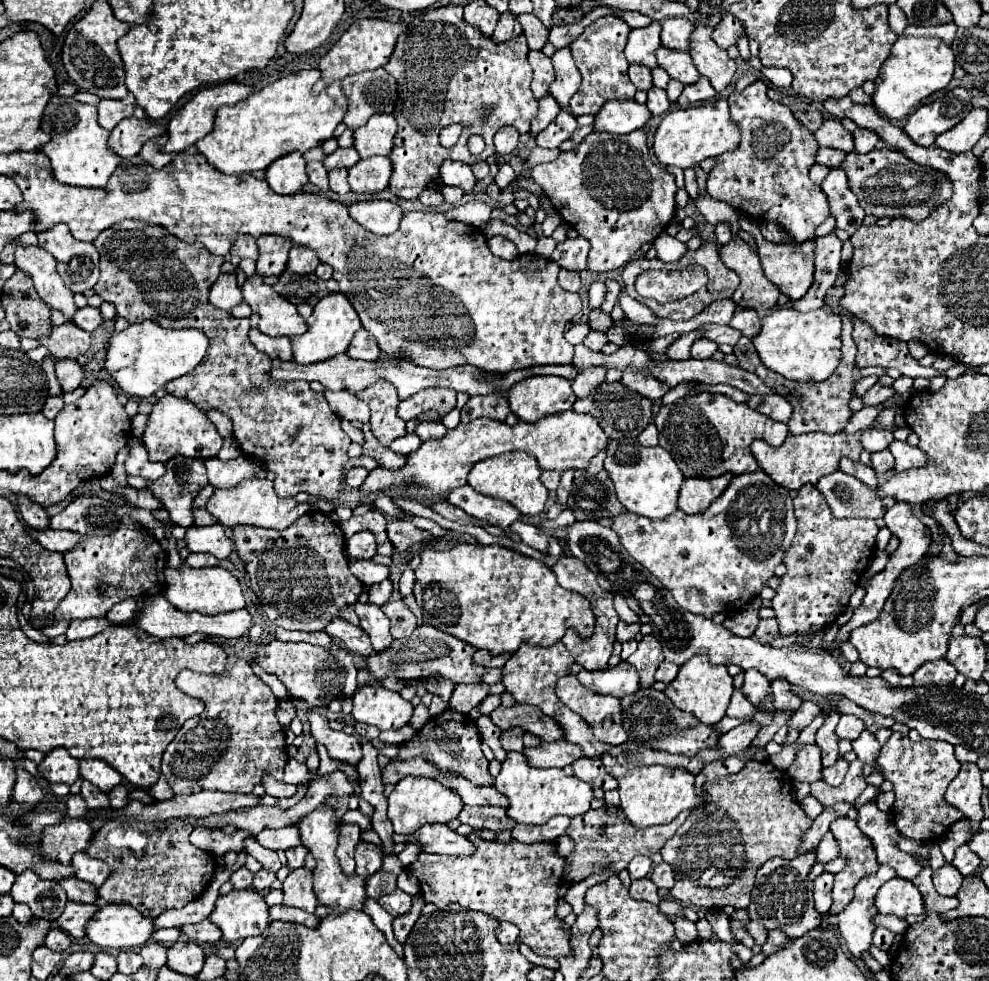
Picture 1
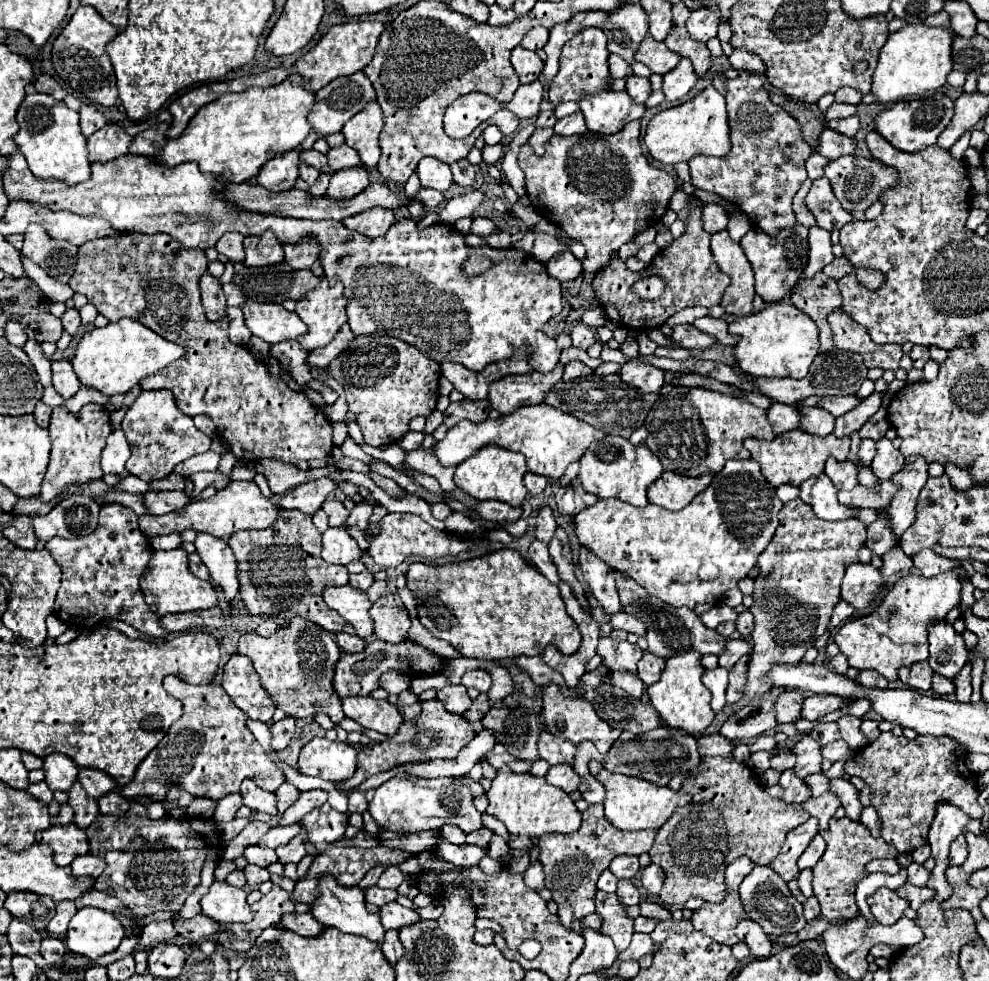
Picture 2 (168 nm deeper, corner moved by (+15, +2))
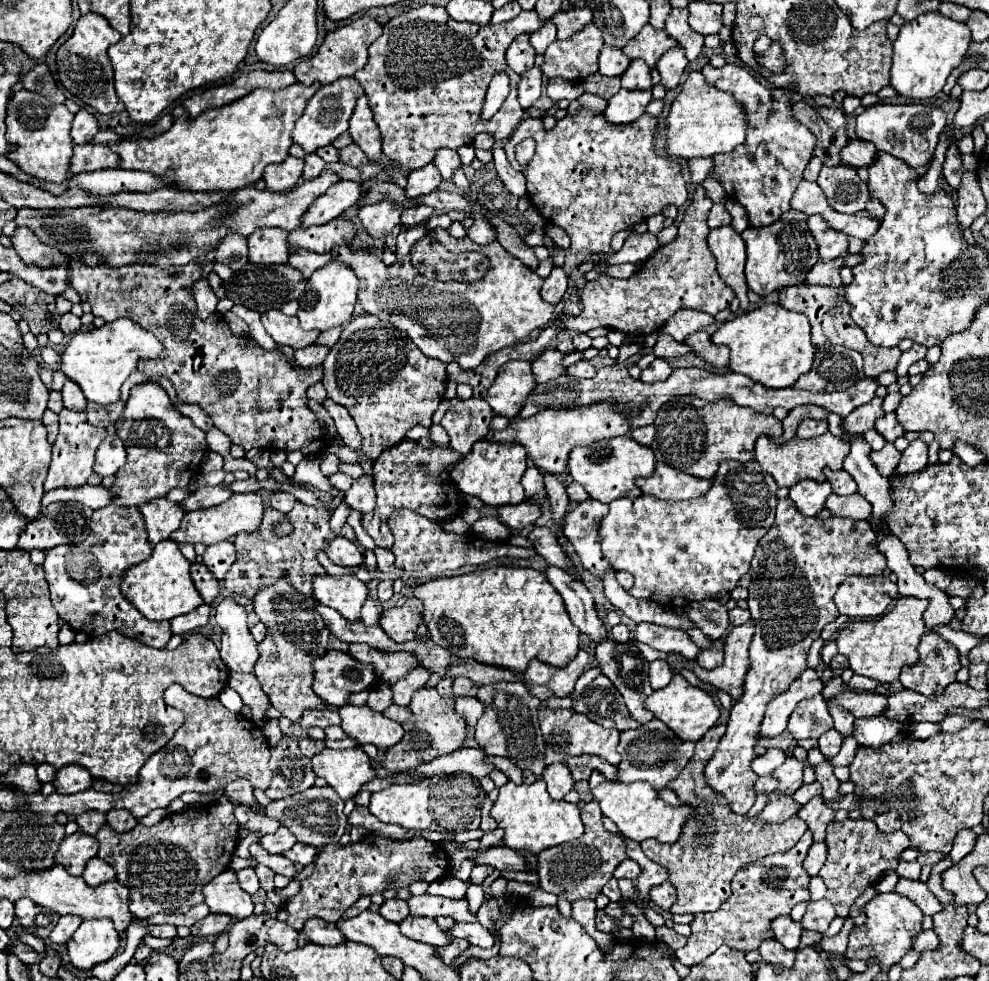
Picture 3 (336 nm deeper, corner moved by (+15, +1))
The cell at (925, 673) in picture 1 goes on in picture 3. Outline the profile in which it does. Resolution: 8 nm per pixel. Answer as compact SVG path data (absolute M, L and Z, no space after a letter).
M926 633L918 653L920 661L900 671L900 683L926 697L940 695L946 685L956 681L956 673L962 667L956 647L936 633Z

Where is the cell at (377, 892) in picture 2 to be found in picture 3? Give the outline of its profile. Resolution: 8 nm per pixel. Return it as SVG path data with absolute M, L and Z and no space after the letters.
M388 899L388 901L384 901L382 907L380 907L380 913L382 913L382 917L386 917L392 923L400 923L400 921L404 921L410 915L408 913L408 905L402 899Z

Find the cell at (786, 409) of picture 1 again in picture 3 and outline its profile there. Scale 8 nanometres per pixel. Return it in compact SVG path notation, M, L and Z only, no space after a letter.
M806 419L800 427L798 427L798 433L796 437L800 439L812 439L812 437L818 437L818 435L824 435L828 431L828 421L826 419Z

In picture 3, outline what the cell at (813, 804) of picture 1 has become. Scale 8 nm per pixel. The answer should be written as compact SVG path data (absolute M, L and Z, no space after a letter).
M770 793L768 803L756 817L766 825L774 825L774 823L784 823L786 819L796 815L798 809L800 805L796 805L792 797L776 797L776 793Z

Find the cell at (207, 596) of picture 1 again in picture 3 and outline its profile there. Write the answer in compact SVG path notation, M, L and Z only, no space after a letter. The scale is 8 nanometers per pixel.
M162 541L154 547L150 559L126 569L120 581L120 589L122 595L150 621L170 621L178 615L190 613L204 603L192 585L190 563L174 541Z

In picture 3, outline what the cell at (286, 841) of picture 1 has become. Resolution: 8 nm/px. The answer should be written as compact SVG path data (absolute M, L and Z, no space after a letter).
M280 827L274 835L262 837L262 841L260 841L260 845L268 853L274 853L274 855L282 855L284 851L292 849L294 843L296 843L296 837L292 837L292 833L288 833L288 829L284 829L284 827Z

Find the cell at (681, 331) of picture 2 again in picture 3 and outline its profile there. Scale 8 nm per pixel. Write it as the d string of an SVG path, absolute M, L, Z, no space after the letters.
M660 333L658 341L656 341L656 345L654 345L654 355L660 357L660 359L682 357L682 355L686 355L688 351L690 351L688 345L674 341L674 339L672 339L670 335L666 335L666 333Z

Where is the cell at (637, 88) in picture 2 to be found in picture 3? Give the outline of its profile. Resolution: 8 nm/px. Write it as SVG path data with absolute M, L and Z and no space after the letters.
M634 59L626 73L620 77L622 79L622 87L624 89L652 89L652 83L650 83L650 67L644 65L642 59Z

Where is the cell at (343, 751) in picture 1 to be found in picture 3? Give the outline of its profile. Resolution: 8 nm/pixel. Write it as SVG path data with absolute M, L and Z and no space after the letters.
M362 747L352 749L324 749L320 755L312 759L314 773L324 777L328 785L340 795L340 799L352 799L362 785L376 777L376 771L370 763L370 757Z

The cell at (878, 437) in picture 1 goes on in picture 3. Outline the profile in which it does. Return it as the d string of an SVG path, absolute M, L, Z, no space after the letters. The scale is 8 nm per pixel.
M888 413L884 419L880 419L880 421L876 421L876 431L886 439L886 441L894 441L894 439L898 439L898 437L902 437L906 431L904 431L904 427L898 423L898 419L896 419L896 413Z

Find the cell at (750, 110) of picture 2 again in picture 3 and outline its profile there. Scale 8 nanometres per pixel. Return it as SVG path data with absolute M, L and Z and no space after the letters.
M706 63L702 73L708 83L716 85L718 89L732 91L736 101L740 101L748 113L746 143L740 145L740 151L716 155L710 177L718 179L728 195L734 195L736 191L736 201L746 207L750 225L772 225L784 211L790 209L792 193L802 181L802 173L812 157L816 137L792 117L790 89L768 89L746 67L736 63L726 63L722 67L712 67Z

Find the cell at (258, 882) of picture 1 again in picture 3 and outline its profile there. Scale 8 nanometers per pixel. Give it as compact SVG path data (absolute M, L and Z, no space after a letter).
M256 865L256 873L260 879L260 887L264 891L272 891L274 889L274 873L270 869L264 869L262 865Z

